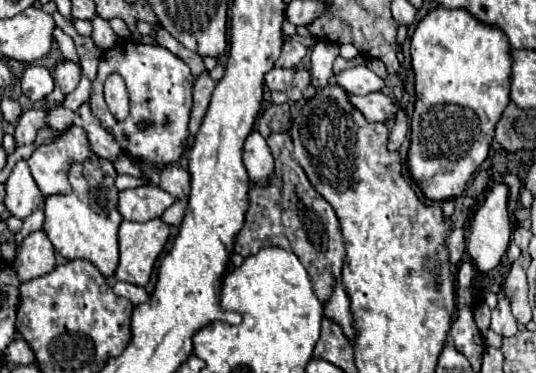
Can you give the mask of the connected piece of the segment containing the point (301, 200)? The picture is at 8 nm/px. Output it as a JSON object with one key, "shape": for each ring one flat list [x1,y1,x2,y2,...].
{"shape":[[271,133,267,137,267,145,275,157,275,171,281,171,281,183,251,187,245,225,235,239,235,253,249,257,255,255,261,247,291,249,307,269,315,295,323,303,329,299,345,259,339,219,333,207,315,191,301,165,295,161,291,137,287,133]]}

